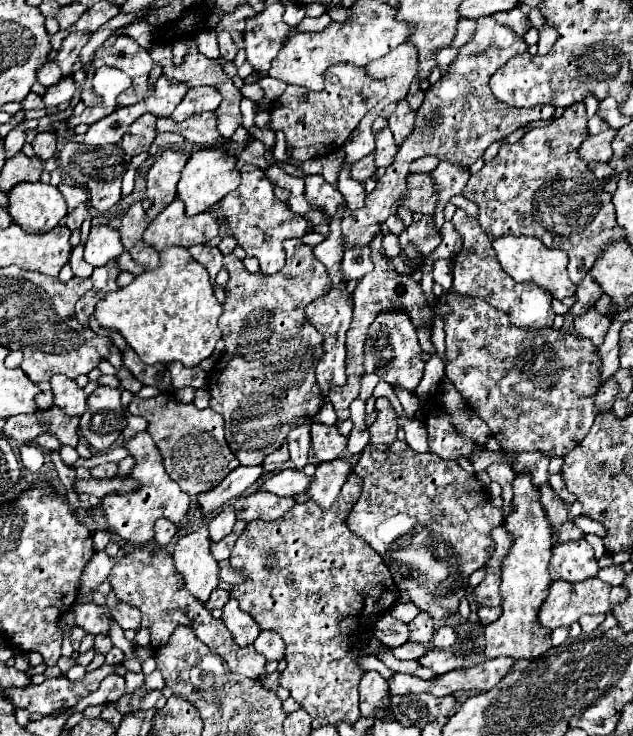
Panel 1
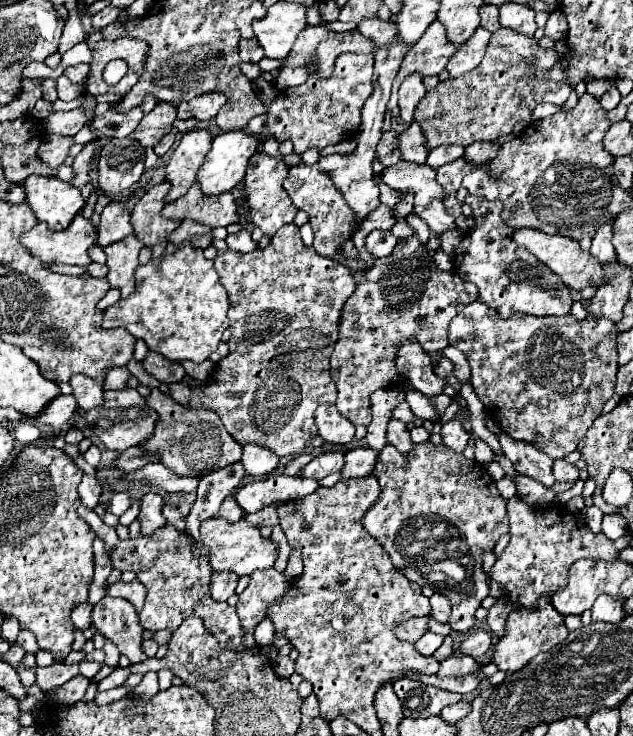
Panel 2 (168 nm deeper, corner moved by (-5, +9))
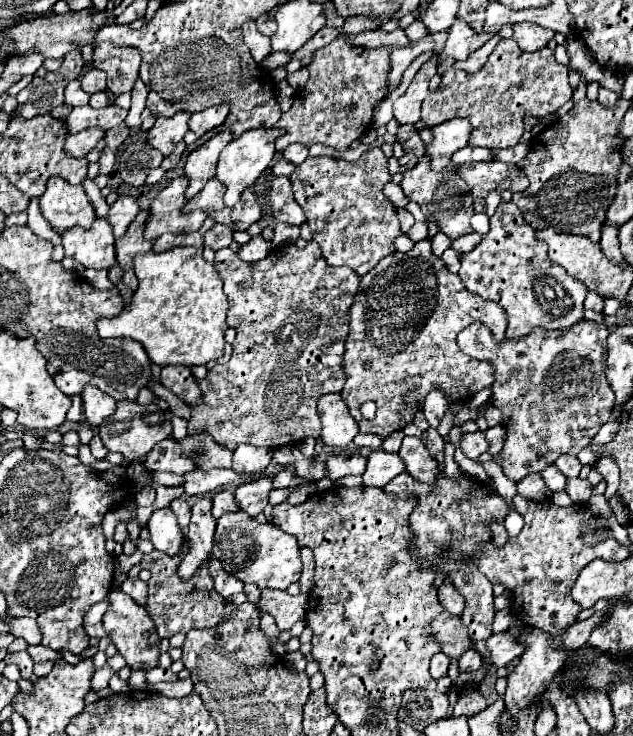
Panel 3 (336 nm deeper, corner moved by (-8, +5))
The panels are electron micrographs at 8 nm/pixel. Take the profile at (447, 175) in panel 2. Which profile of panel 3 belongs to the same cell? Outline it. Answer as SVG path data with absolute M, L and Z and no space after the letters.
M484 161L484 163L464 163L458 169L458 175L466 179L470 185L470 193L474 199L480 197L480 209L484 207L484 197L490 191L512 191L518 193L528 189L526 175L518 169L518 163L500 163L500 161Z

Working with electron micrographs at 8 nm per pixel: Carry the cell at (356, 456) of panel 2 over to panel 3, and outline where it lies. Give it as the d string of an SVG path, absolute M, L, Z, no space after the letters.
M380 449L380 451L372 451L372 455L368 457L368 465L362 479L364 479L364 485L384 487L402 471L406 471L406 465L400 459L400 455Z

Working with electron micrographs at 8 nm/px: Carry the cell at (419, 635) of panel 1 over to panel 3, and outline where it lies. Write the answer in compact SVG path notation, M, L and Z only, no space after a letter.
M444 581L438 587L438 599L442 603L442 607L454 615L460 615L464 609L464 597L454 589L452 581Z

